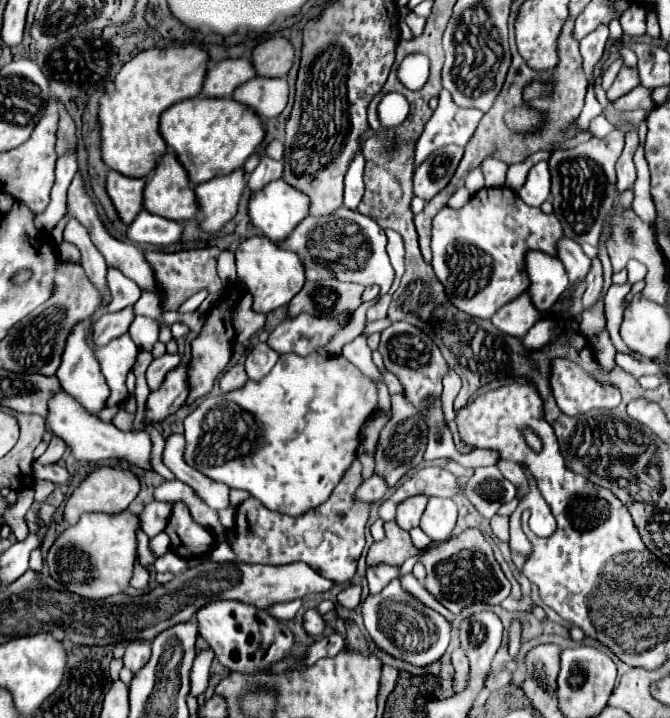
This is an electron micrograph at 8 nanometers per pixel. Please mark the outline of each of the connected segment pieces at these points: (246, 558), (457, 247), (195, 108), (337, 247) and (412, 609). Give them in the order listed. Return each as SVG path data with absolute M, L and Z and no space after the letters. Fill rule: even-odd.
M353 462L353 466L333 490L331 498L299 518L271 512L257 498L247 498L235 510L235 544L231 548L237 560L247 564L305 562L335 584L349 582L366 543L365 528L371 510L371 504L355 498L361 482L361 462Z
M507 186L499 188L483 188L471 200L459 208L443 208L433 218L433 236L431 236L431 250L433 250L433 270L453 306L461 312L475 316L475 318L491 318L505 302L515 300L521 292L529 288L529 278L525 272L525 254L527 250L541 250L547 254L557 254L557 240L563 236L561 224L555 214L543 214L541 208L527 206L517 192L509 190Z
M189 98L173 104L173 108L161 114L159 132L167 144L181 160L189 172L189 184L197 186L215 176L229 174L243 166L243 162L261 146L265 130L261 128L261 118L247 106L235 102L233 98Z
M345 206L337 208L327 216L307 216L297 224L293 234L285 238L285 242L277 242L279 248L293 250L305 268L305 276L309 280L319 278L337 278L345 282L357 282L363 286L377 284L381 292L387 292L393 284L393 266L385 252L387 236L377 226L377 222L369 216L359 214L357 210L349 210Z
M391 580L379 596L367 598L367 604L363 604L363 618L369 638L379 650L413 666L429 666L437 662L449 646L449 622L435 610L409 596L401 588L399 580Z

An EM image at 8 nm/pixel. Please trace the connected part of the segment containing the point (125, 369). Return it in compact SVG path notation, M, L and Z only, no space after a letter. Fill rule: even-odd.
M123 334L121 338L115 338L105 346L93 346L93 350L95 350L101 372L111 390L107 406L125 402L125 398L129 396L129 392L125 388L125 378L135 364L139 348L135 346L135 342L131 340L129 334Z

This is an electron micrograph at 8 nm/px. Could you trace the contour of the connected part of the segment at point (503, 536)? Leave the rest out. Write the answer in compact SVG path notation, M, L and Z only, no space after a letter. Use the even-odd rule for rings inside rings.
M493 516L491 518L491 530L501 542L509 542L509 518Z

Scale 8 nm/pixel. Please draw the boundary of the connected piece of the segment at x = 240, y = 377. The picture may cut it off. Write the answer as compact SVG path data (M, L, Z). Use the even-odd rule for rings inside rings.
M237 364L237 366L233 366L229 372L223 374L223 378L219 380L219 384L221 384L221 390L223 390L223 392L233 392L233 390L245 386L247 380L249 380L249 378L247 378L247 372L245 372L243 364Z

